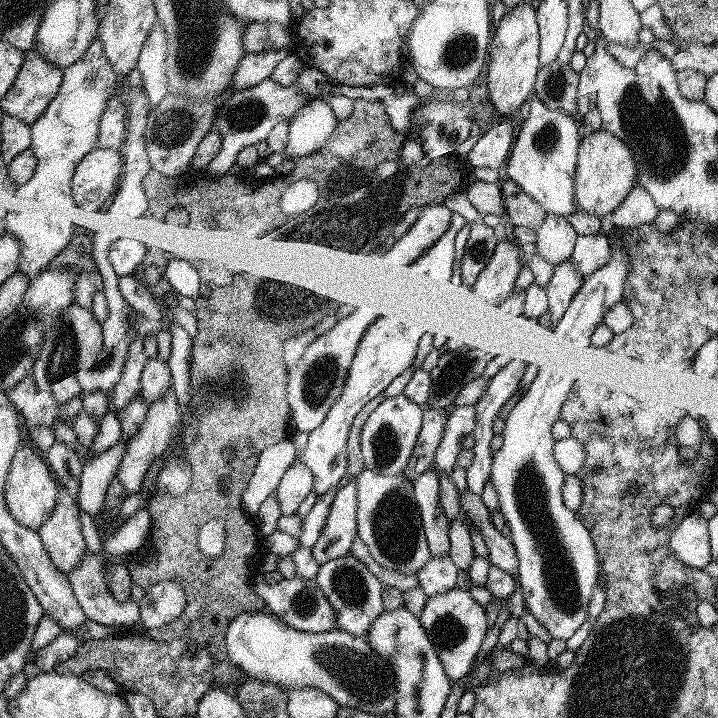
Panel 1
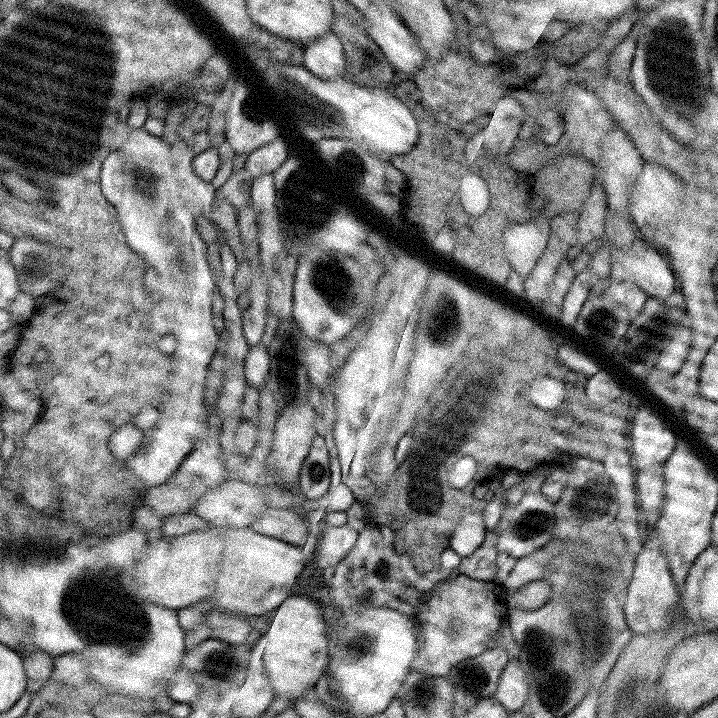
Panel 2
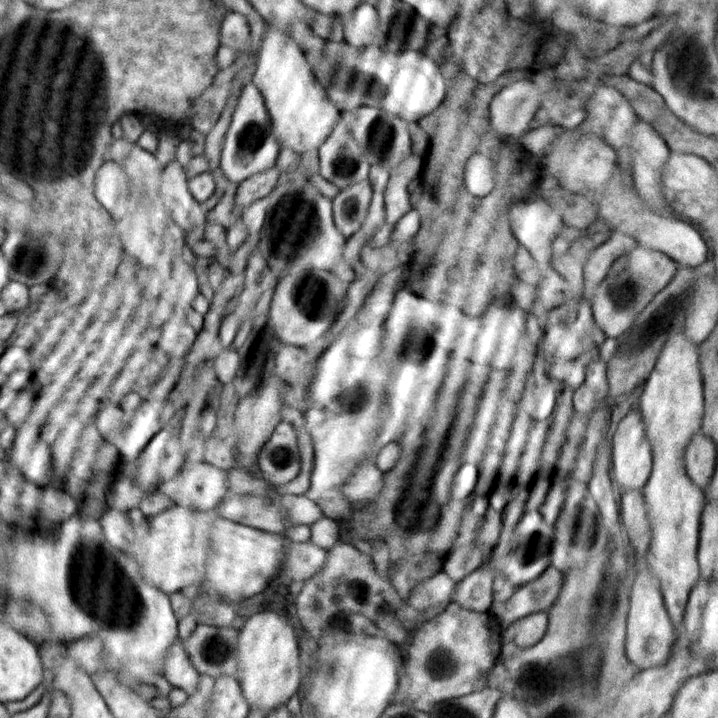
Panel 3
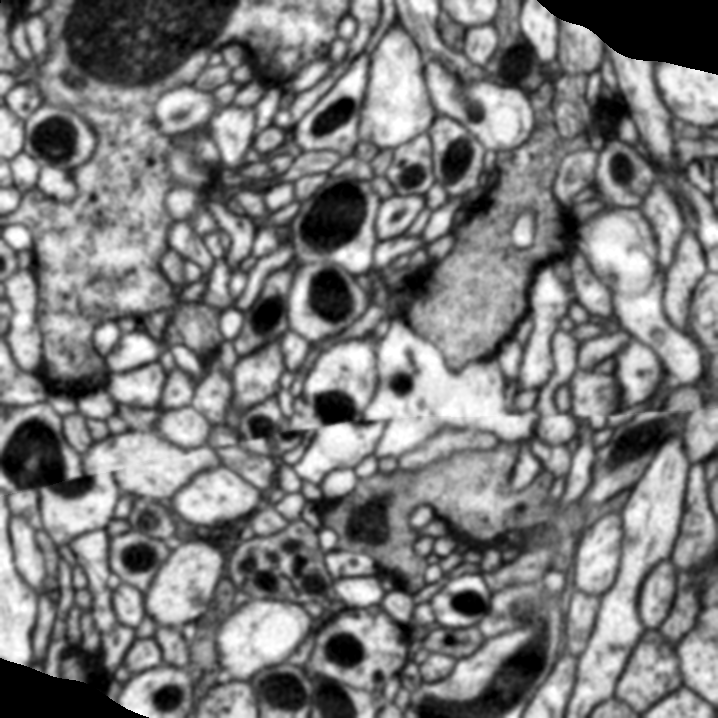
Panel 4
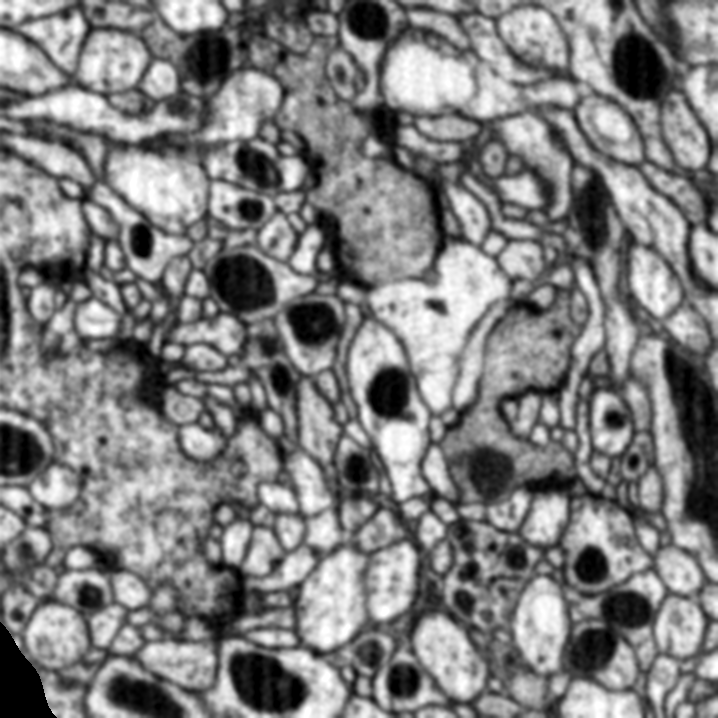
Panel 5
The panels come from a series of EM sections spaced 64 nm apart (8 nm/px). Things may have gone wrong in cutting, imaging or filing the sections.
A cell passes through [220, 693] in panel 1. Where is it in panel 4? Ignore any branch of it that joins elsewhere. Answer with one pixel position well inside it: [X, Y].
[538, 16]

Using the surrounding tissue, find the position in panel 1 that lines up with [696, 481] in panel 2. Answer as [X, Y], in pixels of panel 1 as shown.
[63, 130]

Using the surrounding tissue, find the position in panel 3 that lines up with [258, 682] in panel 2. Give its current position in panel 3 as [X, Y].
[231, 698]

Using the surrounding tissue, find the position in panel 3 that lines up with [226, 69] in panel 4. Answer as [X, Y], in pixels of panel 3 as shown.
[133, 139]

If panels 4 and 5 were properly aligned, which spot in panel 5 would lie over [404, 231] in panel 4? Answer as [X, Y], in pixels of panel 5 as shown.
[294, 239]

